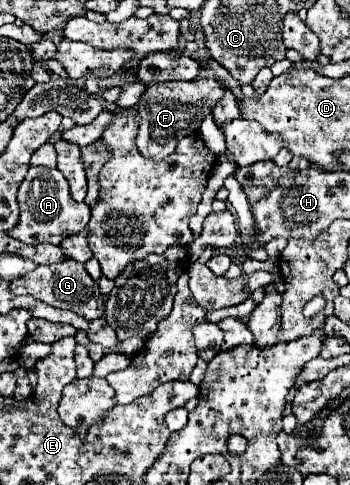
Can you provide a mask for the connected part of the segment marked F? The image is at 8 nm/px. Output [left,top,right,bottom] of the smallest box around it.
[136,79,226,161]

